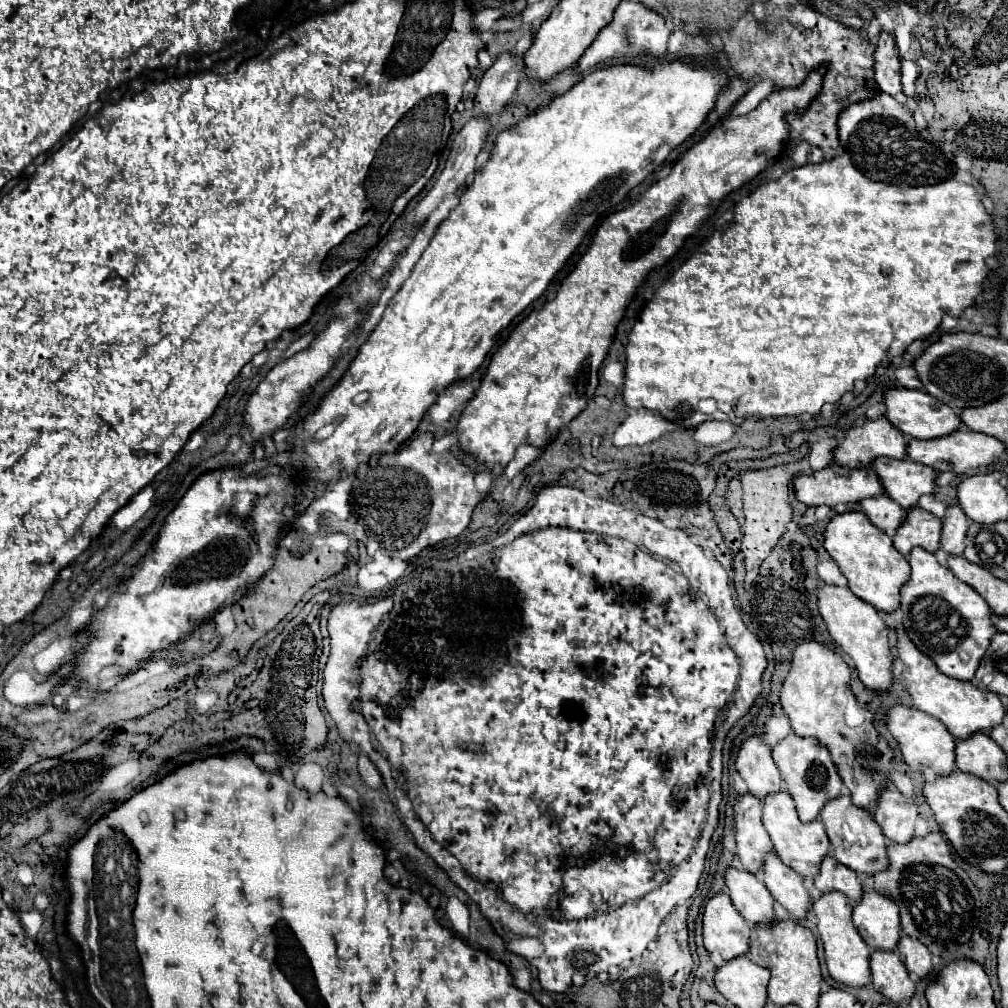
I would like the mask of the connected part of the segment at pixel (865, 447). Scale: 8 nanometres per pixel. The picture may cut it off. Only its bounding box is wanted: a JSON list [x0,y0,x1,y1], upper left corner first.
[832,419,906,467]

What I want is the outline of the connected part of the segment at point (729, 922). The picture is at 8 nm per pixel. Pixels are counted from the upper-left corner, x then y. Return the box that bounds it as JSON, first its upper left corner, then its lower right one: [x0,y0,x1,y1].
[704,893,752,959]

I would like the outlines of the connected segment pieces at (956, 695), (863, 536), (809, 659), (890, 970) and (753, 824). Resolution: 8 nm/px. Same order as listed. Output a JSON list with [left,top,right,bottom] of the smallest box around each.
[[894,629,1006,739],[824,511,910,613],[780,641,892,811],[870,951,914,1003],[734,793,772,873]]

